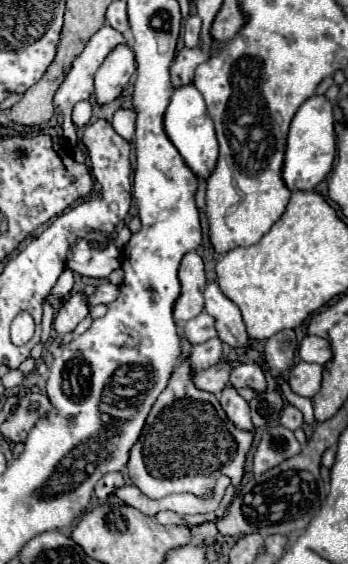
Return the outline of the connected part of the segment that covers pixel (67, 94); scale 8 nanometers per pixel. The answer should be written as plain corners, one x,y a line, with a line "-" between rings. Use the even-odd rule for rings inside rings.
103,25
103,27
89,39
85,51
73,61
73,65
71,65
71,69
69,69
69,73
67,73
67,77
65,77
65,81
61,83
61,87
59,87
57,95
55,95
55,105
61,107
65,119
69,119
71,109
73,109
79,101
85,101
85,99
91,97
91,93
93,93
93,75
95,75
95,71
101,67
101,63
103,63
105,57
113,51
113,47
117,47
117,45
121,45
121,43
127,45
125,37
123,37
119,31
113,31
113,27
109,27
109,25

